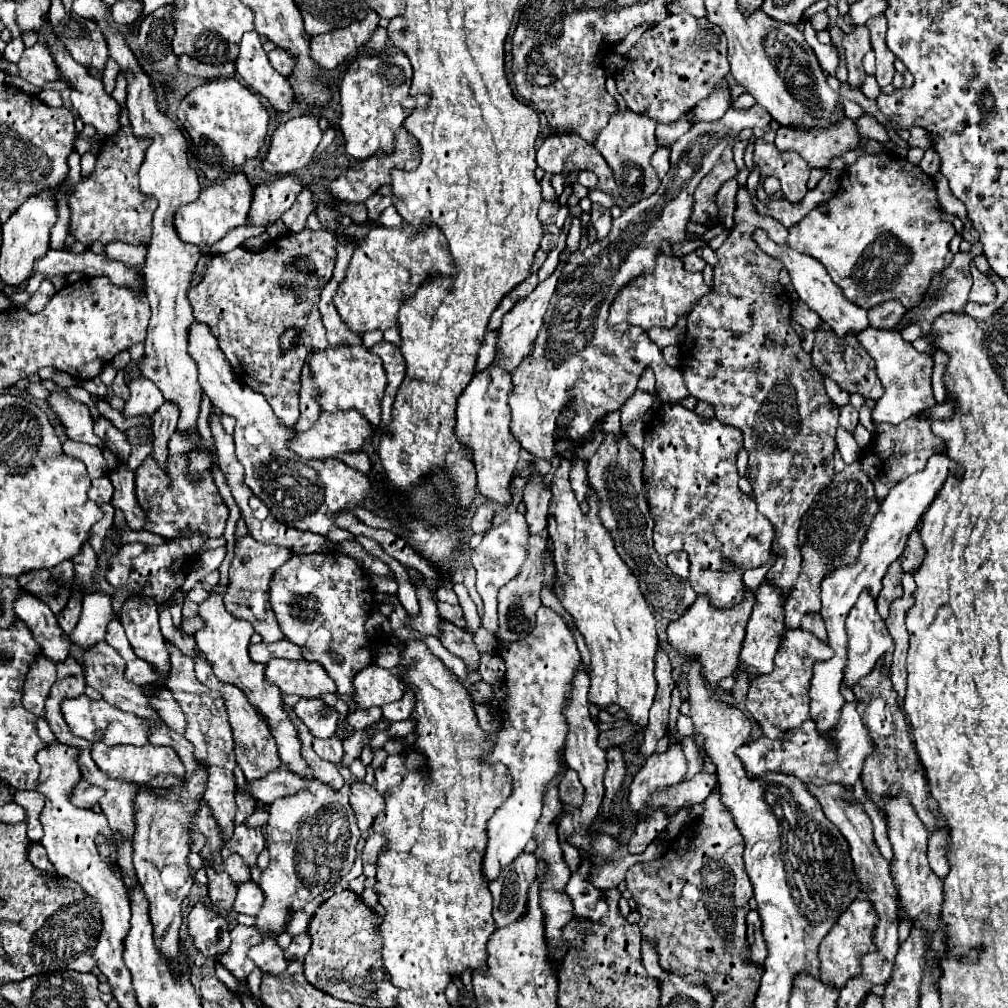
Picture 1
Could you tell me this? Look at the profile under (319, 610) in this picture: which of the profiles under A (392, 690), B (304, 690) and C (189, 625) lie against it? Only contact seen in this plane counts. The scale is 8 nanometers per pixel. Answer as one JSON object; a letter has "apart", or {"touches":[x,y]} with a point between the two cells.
{"A":{"touches":[355,675]},"B":{"touches":[322,669]},"C":"apart"}

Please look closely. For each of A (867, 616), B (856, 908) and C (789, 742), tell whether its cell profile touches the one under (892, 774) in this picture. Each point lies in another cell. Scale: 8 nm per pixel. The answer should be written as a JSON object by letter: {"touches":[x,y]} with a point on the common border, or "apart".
{"A":{"touches":[859,680]},"B":"apart","C":{"touches":[867,732]}}

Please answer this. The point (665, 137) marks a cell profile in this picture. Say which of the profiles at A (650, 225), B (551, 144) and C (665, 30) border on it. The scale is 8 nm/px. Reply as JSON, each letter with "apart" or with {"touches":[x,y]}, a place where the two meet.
{"A":{"touches":[681,136]},"B":"apart","C":{"touches":[673,121]}}

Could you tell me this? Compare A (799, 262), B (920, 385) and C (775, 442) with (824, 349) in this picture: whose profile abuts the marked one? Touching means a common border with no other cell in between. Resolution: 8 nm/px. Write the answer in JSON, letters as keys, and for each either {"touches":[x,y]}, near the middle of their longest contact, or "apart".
{"A":{"touches":[834,332]},"B":{"touches":[874,365]},"C":{"touches":[814,366]}}

